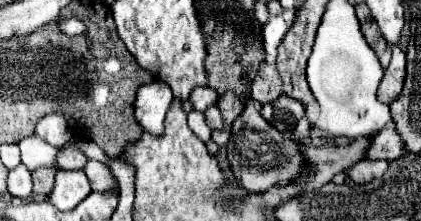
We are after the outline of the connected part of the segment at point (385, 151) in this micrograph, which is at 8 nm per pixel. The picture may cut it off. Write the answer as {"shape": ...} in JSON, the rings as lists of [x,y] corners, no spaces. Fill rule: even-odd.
{"shape":[[[393,124],[381,128],[379,132],[373,134],[373,144],[369,144],[369,152],[367,158],[383,158],[383,160],[395,160],[399,156],[403,156],[403,140],[399,138],[399,134],[395,132]]]}

